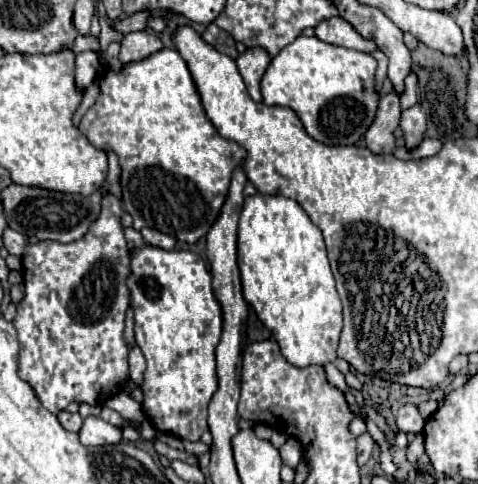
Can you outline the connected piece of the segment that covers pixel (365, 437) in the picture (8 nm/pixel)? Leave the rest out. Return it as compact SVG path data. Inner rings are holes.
M362 434L362 436L358 436L358 466L360 466L360 468L368 462L374 444L376 444L376 442L372 440L370 434Z

